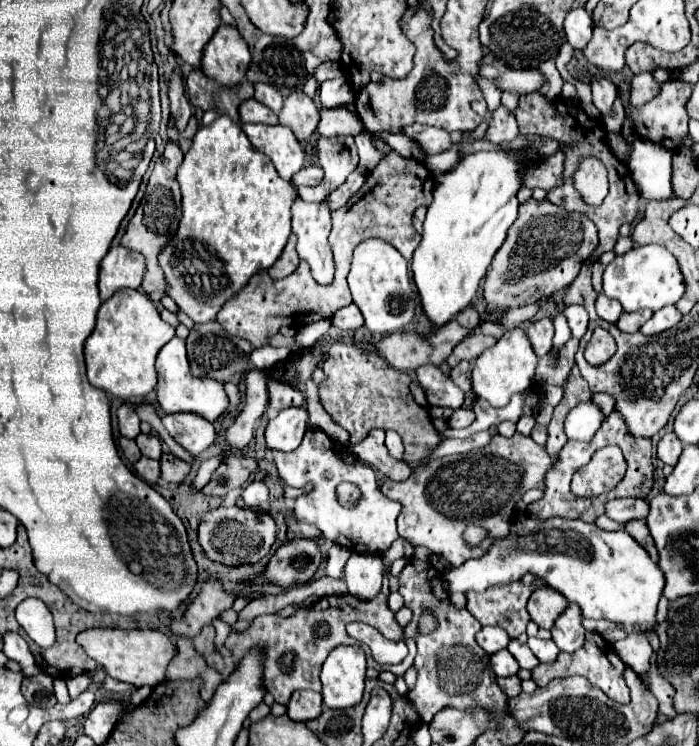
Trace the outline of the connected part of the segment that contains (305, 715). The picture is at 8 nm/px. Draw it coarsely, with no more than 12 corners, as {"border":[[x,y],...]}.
{"border":[[295,691],[287,703],[293,721],[317,719],[321,693]]}

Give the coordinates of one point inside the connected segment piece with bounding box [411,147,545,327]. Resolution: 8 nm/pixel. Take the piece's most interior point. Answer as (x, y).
(474, 205)

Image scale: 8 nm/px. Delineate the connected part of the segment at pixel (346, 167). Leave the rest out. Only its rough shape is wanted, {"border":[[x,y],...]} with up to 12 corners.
{"border":[[317,137],[323,181],[297,189],[303,201],[321,203],[355,171],[353,137]]}

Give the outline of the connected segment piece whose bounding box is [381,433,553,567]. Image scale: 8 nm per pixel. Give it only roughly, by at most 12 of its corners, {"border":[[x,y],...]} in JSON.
{"border":[[521,433],[425,461],[385,497],[399,535],[453,567],[507,535],[553,459]]}

